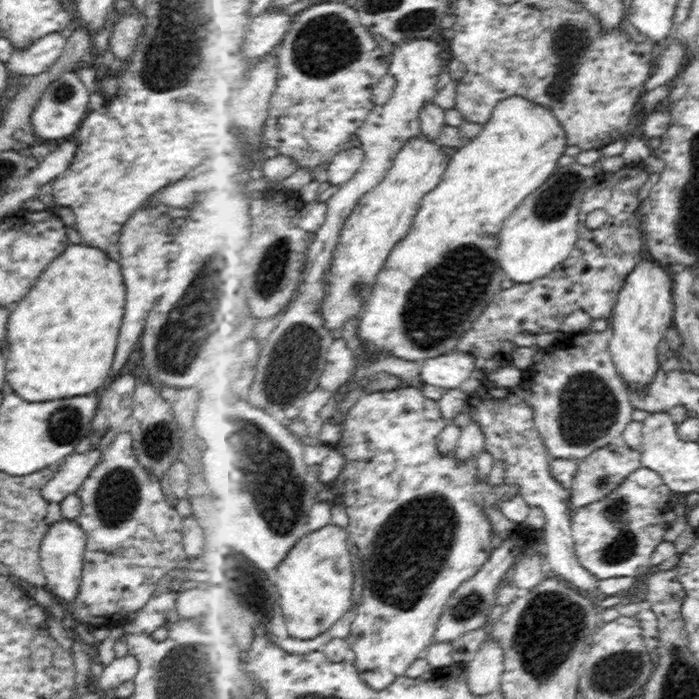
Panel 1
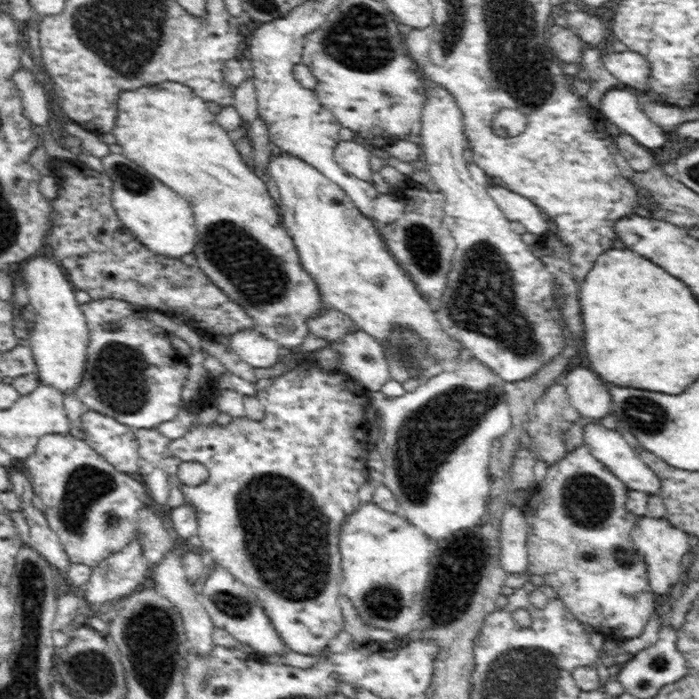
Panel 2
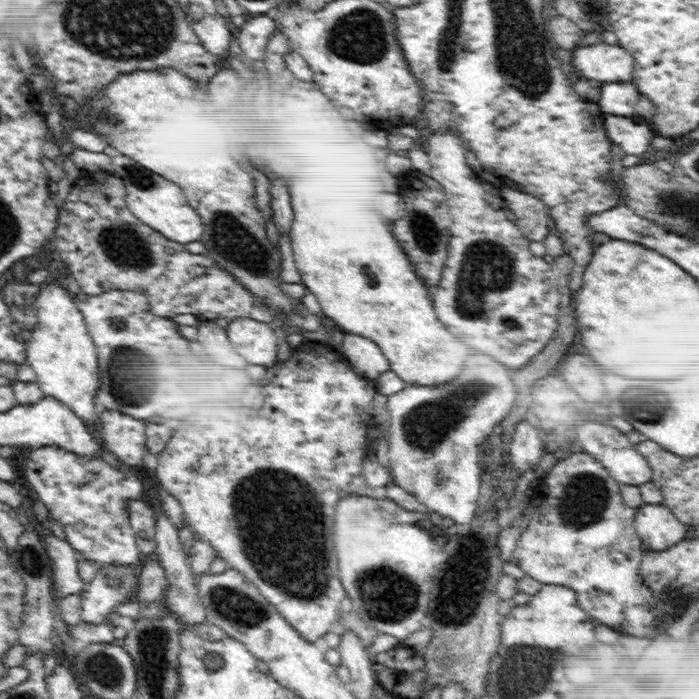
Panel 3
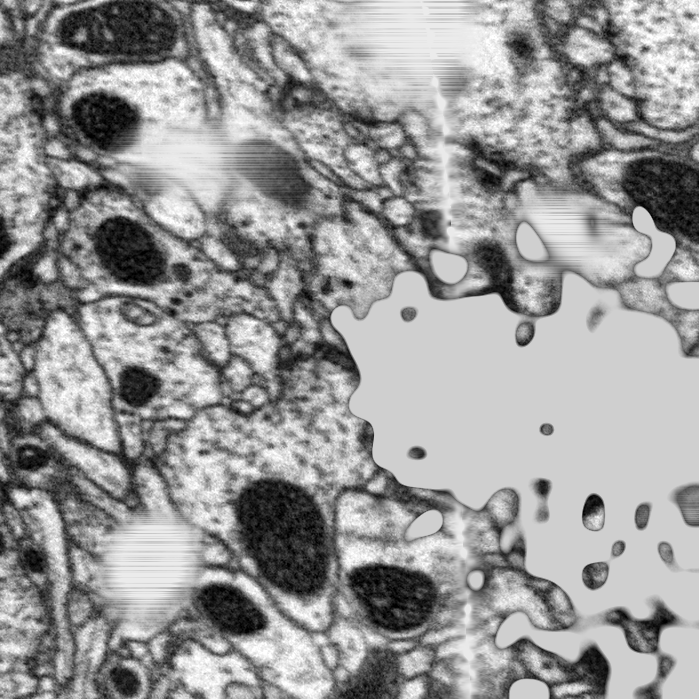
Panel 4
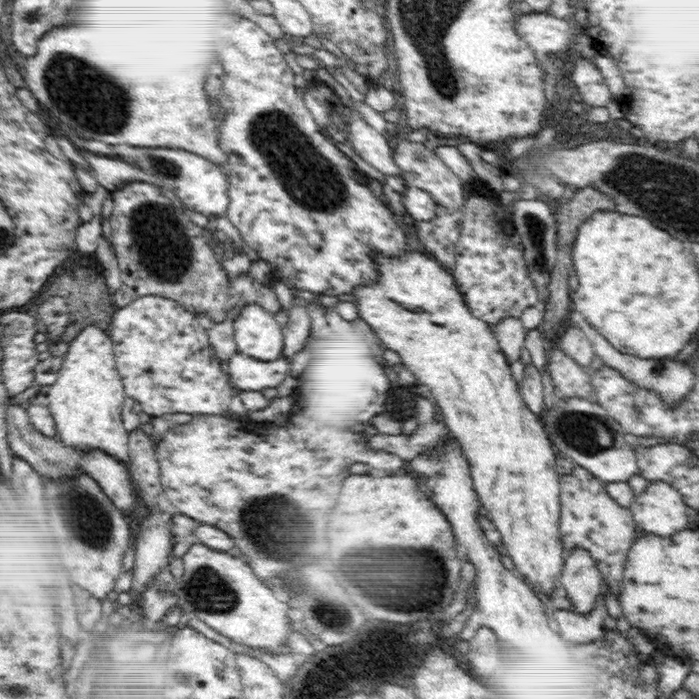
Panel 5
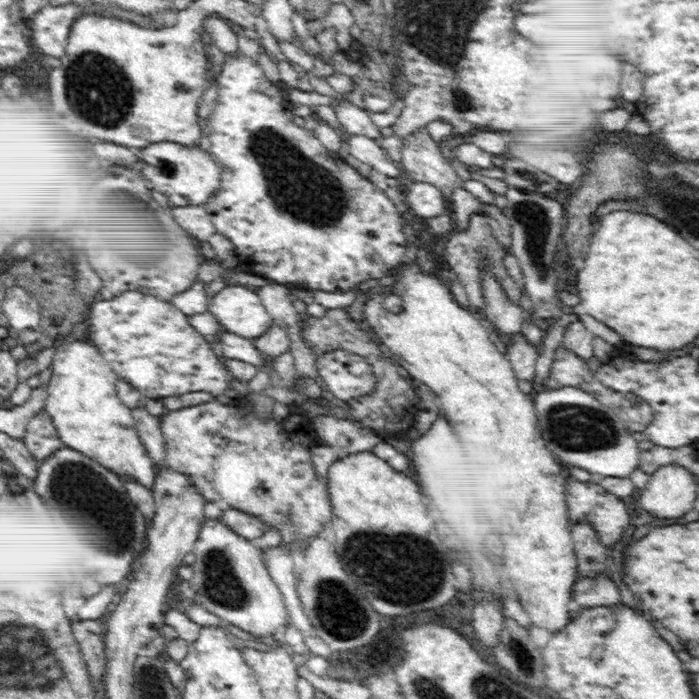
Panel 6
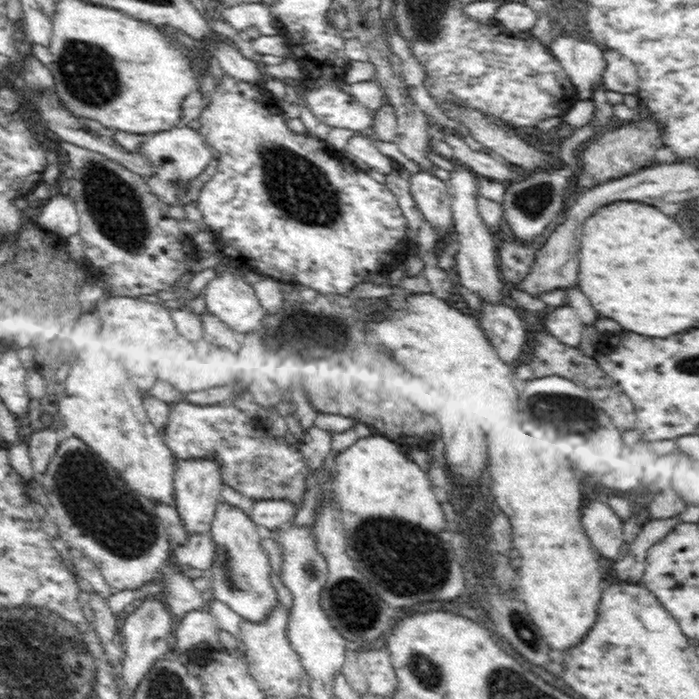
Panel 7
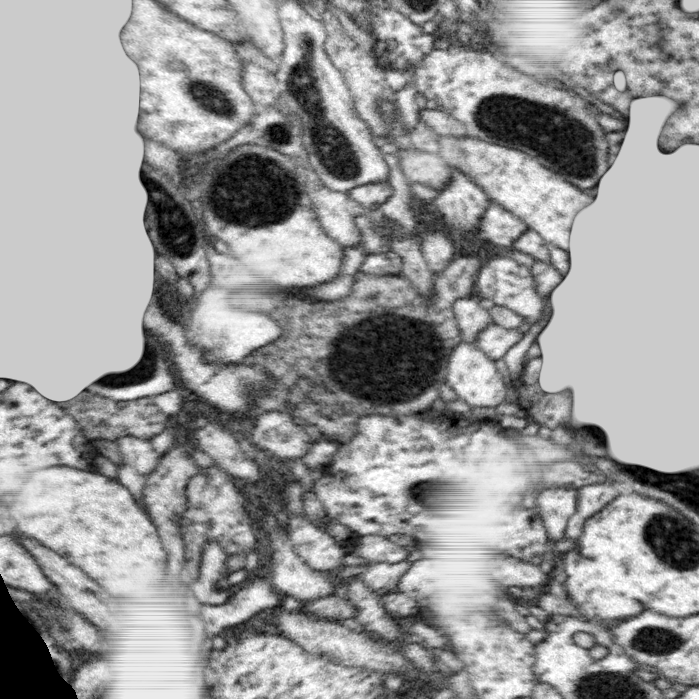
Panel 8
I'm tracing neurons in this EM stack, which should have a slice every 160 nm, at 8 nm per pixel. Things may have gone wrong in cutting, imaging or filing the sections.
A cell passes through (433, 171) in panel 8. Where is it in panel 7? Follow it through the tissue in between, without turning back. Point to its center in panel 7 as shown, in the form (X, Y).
(241, 576)

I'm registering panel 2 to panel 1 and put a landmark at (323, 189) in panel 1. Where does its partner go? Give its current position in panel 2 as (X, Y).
(373, 186)

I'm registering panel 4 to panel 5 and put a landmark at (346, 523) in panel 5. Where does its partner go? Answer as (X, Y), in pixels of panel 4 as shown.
(348, 530)

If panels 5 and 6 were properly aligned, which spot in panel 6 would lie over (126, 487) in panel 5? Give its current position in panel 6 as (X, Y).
(135, 483)

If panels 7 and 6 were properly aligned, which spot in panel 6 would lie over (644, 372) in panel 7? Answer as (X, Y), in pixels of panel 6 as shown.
(655, 374)

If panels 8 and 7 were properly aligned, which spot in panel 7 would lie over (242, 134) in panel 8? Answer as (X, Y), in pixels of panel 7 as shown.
(398, 606)

